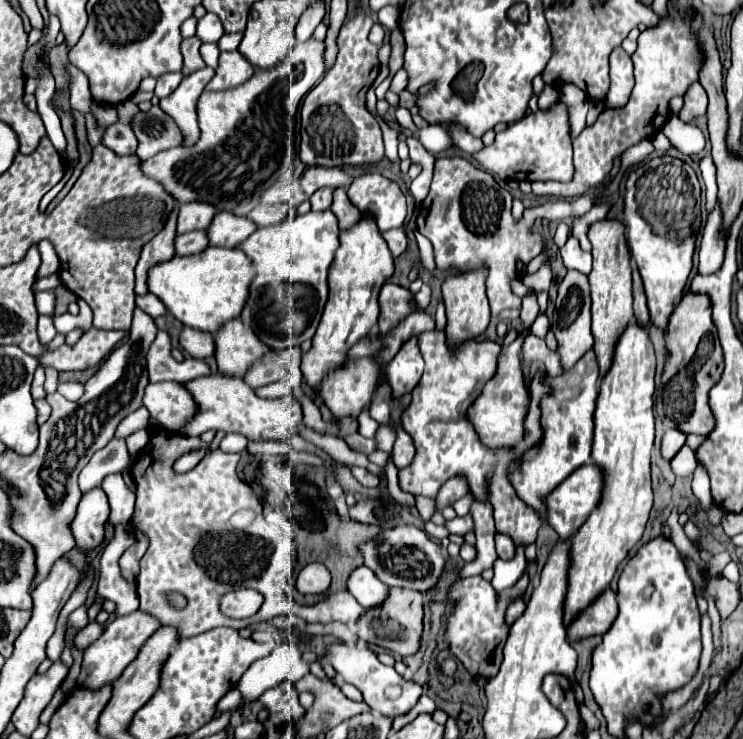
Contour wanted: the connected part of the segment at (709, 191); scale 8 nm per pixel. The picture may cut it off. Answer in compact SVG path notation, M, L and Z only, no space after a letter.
M702 158L700 160L700 170L702 170L702 178L704 178L704 186L706 186L706 214L710 214L710 208L716 204L716 166L712 162L712 158Z

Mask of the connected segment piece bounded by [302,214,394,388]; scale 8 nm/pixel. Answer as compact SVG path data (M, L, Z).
M362 214L362 220L358 220L354 228L340 230L340 246L328 272L330 296L318 324L312 348L302 356L302 374L312 388L320 384L328 370L346 362L348 348L362 340L378 322L378 292L382 284L392 276L392 272L394 260L386 246L386 240L380 236L378 226L374 224L374 216Z

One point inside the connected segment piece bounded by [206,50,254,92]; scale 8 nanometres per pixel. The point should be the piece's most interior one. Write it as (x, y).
(232, 70)

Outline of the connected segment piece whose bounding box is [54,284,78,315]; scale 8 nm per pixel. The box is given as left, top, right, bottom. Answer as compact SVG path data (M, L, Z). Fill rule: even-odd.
M60 284L55 289L56 306L55 306L54 315L60 315L60 314L68 312L66 308L68 307L70 302L76 302L78 299L73 292L70 292L70 290L69 290L69 294L65 294L66 290L68 290L68 288L66 288L66 286L64 286L63 284Z

